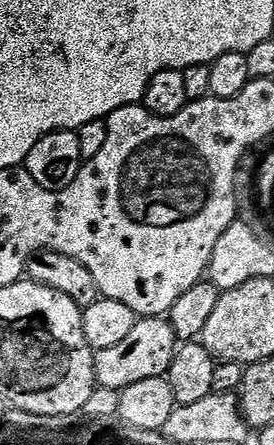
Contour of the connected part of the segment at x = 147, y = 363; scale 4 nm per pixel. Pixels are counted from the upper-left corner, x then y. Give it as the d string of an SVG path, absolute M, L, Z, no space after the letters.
M144 317L135 320L130 334L116 347L104 347L94 354L94 379L97 388L117 389L132 387L144 379L165 377L170 370L179 340L166 317Z

